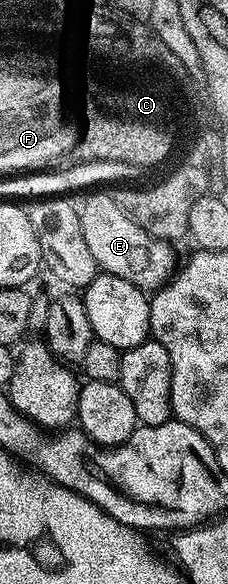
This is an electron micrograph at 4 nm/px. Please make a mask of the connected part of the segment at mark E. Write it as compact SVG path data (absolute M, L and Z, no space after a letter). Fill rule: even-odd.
M93 190L85 201L79 204L79 226L83 226L83 238L95 257L101 272L110 272L119 278L127 278L142 290L156 290L172 280L178 267L179 259L173 253L174 245L168 240L153 237L143 226L132 220L117 204L112 195L105 190Z

